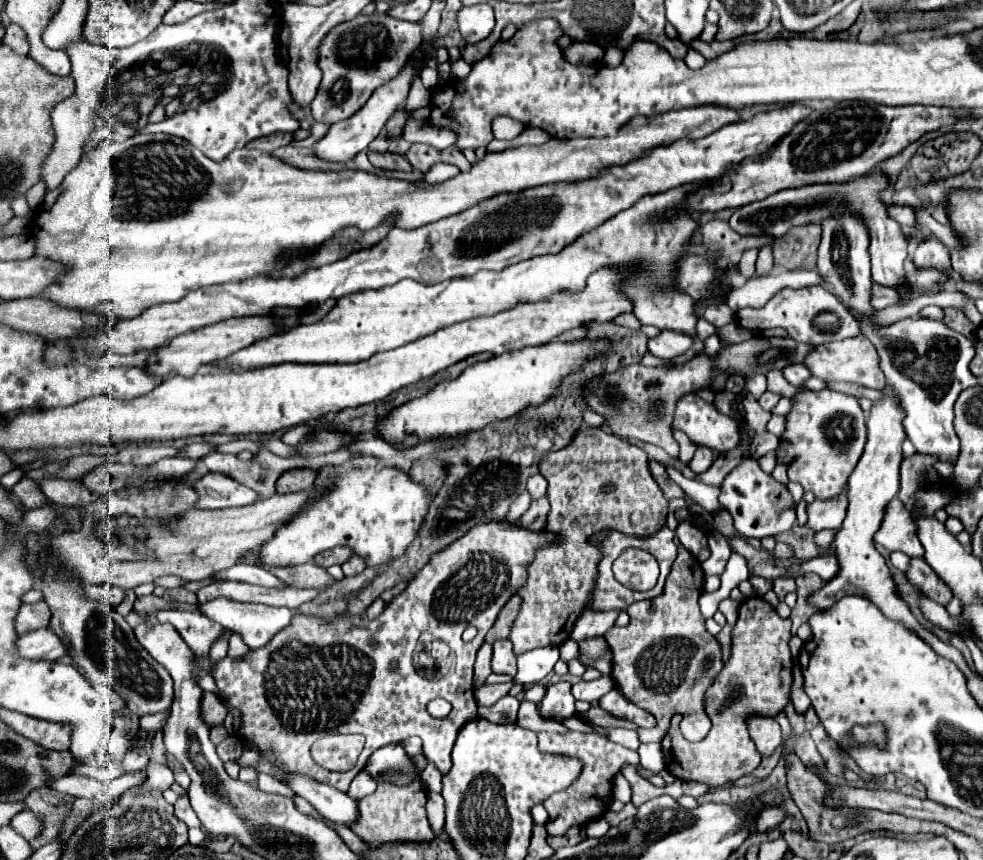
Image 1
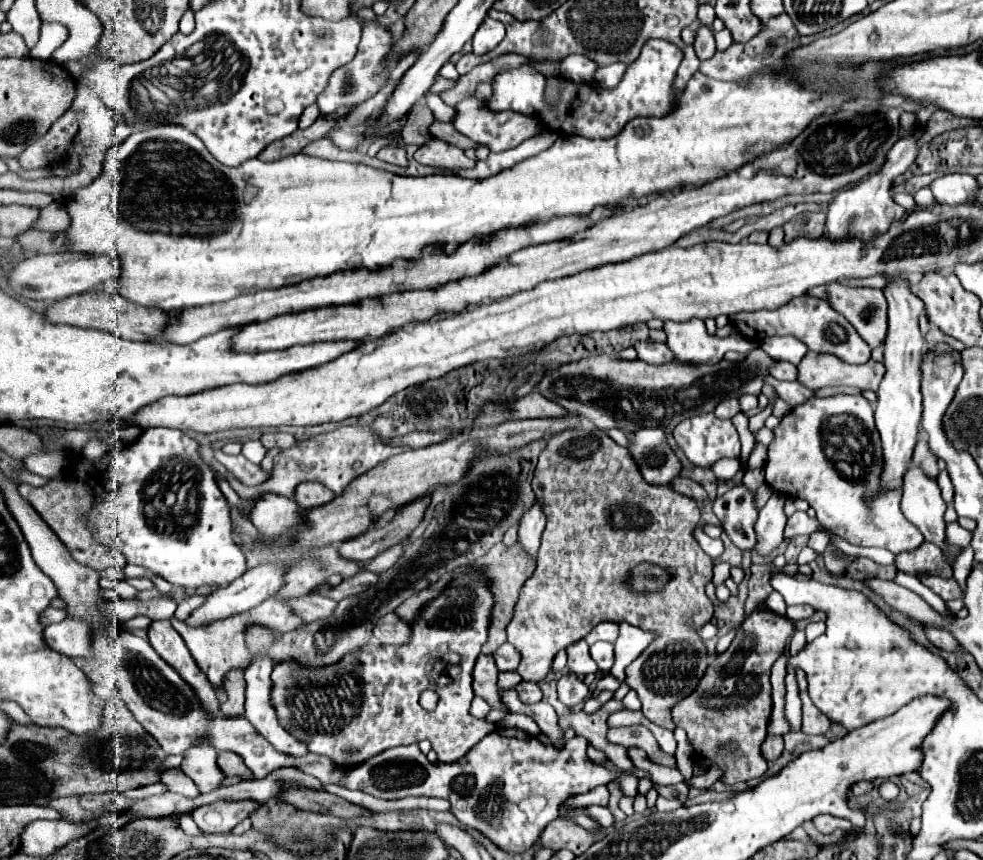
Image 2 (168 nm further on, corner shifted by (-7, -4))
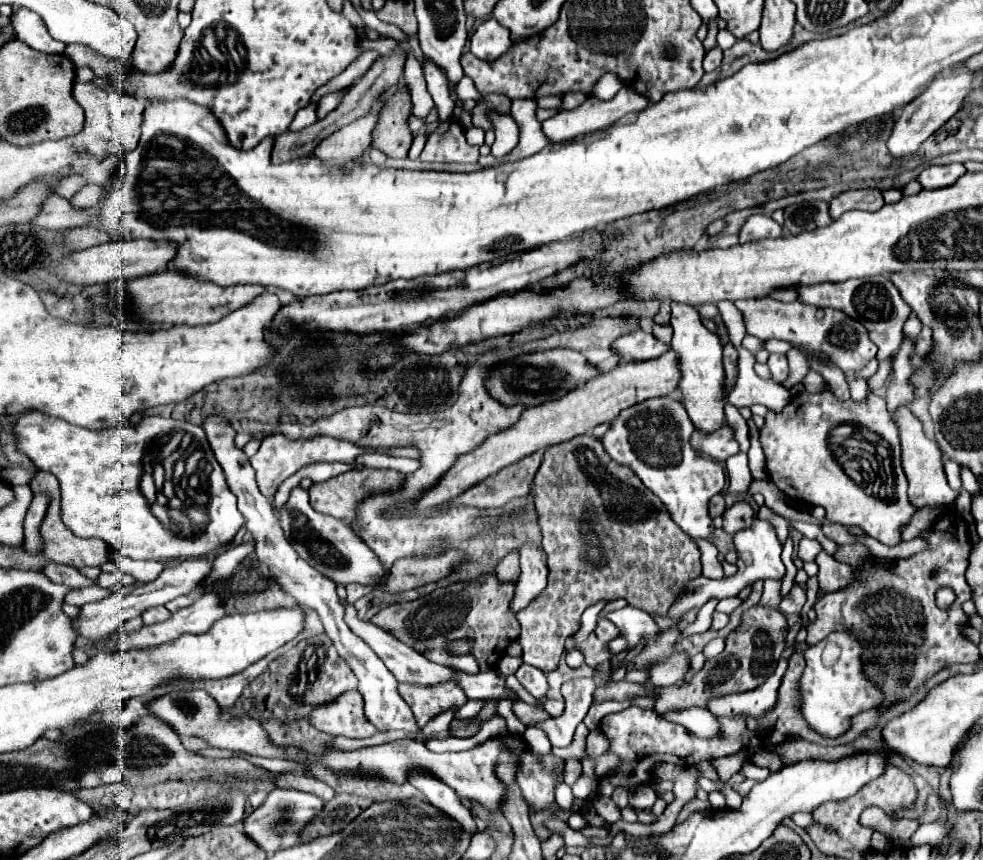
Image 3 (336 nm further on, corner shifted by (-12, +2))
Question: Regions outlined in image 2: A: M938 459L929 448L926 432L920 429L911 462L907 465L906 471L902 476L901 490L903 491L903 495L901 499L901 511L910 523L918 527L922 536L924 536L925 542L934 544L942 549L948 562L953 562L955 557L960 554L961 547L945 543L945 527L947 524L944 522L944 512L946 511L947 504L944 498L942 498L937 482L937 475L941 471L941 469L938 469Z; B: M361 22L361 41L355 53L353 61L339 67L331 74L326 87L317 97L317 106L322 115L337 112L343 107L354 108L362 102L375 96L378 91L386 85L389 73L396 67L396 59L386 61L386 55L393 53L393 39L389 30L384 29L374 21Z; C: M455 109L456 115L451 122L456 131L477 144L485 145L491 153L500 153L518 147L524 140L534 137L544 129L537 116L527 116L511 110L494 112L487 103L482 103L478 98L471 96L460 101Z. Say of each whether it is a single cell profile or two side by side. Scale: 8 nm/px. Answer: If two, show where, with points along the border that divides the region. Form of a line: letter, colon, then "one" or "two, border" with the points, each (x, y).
A: two, border (910, 463), (918, 465), (930, 476), (936, 478)
B: one
C: one

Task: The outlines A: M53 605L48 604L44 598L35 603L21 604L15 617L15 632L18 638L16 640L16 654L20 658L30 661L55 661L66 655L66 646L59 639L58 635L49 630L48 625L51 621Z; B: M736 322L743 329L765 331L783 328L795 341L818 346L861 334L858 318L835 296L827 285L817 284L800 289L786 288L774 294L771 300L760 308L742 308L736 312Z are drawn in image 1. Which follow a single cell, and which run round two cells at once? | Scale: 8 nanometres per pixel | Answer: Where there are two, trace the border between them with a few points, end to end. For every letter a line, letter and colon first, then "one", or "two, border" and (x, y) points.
A: two, border (47, 628), (37, 628), (18, 637)
B: one

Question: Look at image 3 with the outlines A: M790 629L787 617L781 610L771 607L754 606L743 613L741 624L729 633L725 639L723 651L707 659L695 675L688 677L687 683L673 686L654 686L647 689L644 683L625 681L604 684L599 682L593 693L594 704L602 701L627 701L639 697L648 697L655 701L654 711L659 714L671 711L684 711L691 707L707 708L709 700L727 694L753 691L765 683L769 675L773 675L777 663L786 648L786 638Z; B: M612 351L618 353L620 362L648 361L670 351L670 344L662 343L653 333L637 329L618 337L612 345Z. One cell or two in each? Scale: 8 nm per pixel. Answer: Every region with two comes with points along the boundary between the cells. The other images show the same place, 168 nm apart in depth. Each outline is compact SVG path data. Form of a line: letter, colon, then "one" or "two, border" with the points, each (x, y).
A: one
B: one

